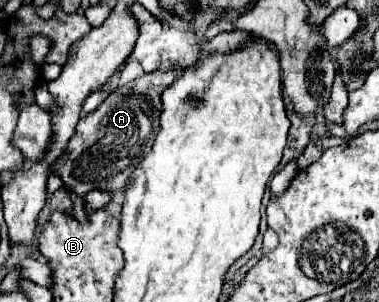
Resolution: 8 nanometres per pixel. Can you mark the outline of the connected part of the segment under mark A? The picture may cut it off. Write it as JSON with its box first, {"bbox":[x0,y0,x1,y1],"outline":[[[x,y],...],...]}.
{"bbox":[50,70,178,198],"outline":[[[154,70],[116,88],[94,112],[78,122],[76,134],[70,138],[64,156],[52,164],[50,176],[60,176],[64,184],[62,188],[80,198],[92,190],[108,190],[110,194],[116,194],[126,188],[134,168],[146,158],[160,132],[162,92],[174,82],[176,74],[178,70]]]}

